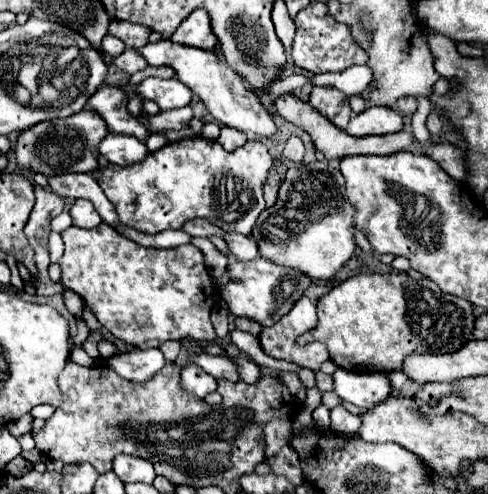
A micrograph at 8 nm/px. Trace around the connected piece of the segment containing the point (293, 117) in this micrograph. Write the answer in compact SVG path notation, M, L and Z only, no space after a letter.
M285 94L279 100L275 100L275 110L277 114L281 114L285 120L301 126L303 130L309 132L309 136L313 138L317 150L321 150L325 154L325 158L345 158L349 154L377 154L377 152L401 152L407 150L411 146L411 142L415 140L411 132L397 132L397 134L383 134L383 136L365 136L365 138L355 138L349 136L345 130L339 130L337 126L333 126L325 116L321 116L319 112L315 112L307 102L301 102L299 98Z

